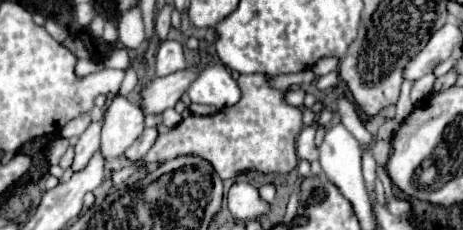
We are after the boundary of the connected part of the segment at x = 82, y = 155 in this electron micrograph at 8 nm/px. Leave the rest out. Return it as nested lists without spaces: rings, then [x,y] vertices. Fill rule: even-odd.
[[[94,122],[86,128],[86,132],[78,138],[74,146],[74,162],[72,162],[72,172],[80,172],[86,168],[90,158],[98,152],[100,148],[100,126],[102,122]]]

